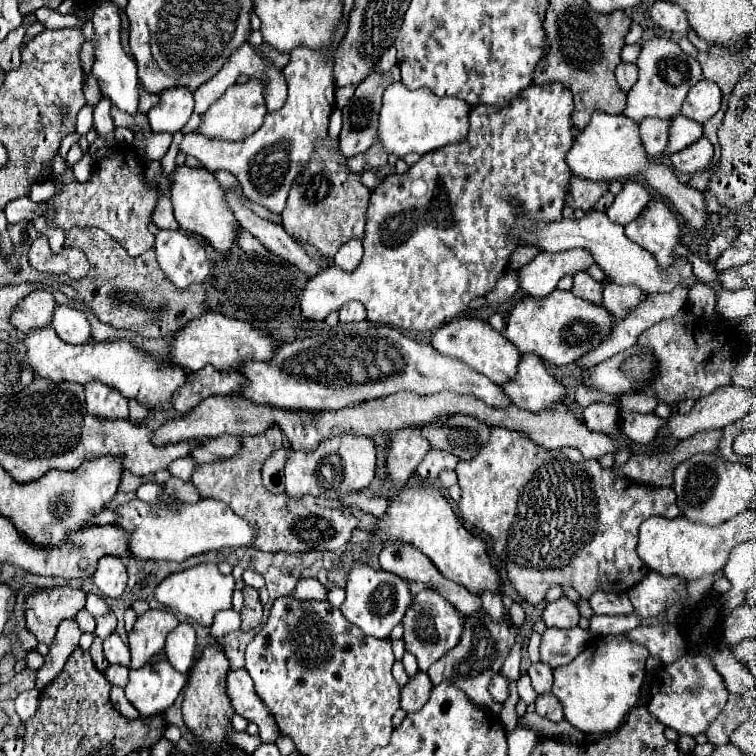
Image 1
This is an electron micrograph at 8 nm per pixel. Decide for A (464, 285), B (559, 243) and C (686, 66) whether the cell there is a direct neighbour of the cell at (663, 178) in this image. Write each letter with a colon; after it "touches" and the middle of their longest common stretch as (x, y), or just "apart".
A: touches (567, 155)
B: apart
C: touches (630, 118)

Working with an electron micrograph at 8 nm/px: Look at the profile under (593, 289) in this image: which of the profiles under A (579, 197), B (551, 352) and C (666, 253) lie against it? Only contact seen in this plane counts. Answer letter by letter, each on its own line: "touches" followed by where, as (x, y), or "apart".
A: apart
B: touches (583, 299)
C: apart

